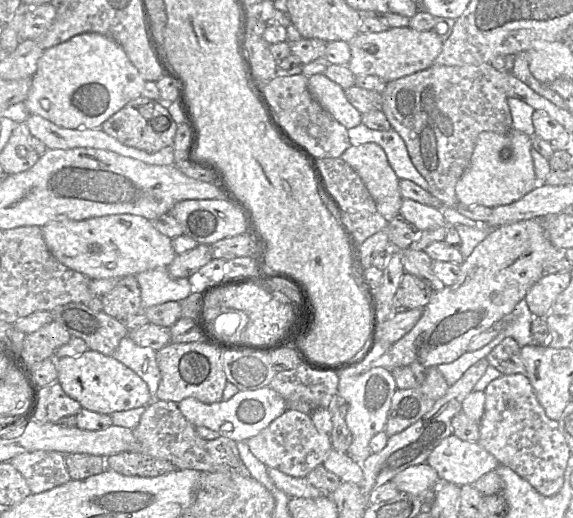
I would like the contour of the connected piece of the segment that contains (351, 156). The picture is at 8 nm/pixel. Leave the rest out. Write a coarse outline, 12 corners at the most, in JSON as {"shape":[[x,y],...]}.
{"shape":[[376,143],[341,155],[387,222],[400,214],[399,178]]}

